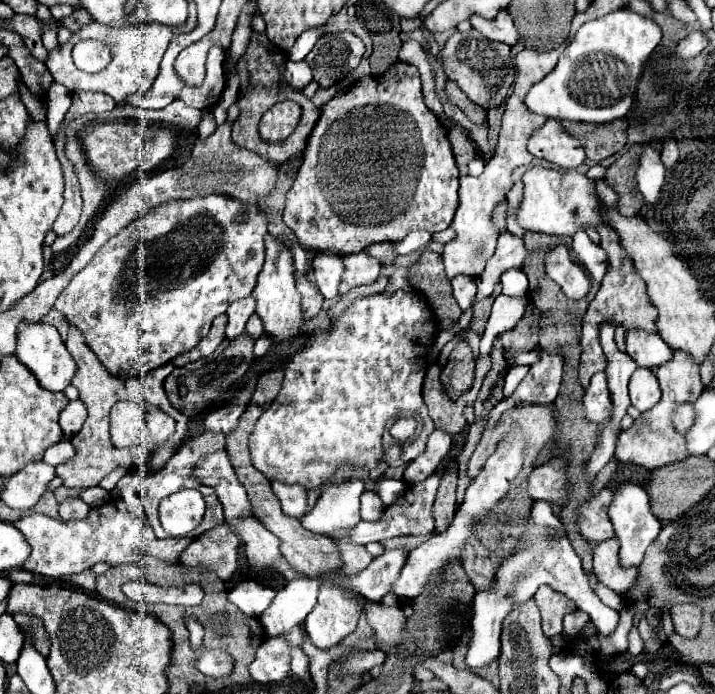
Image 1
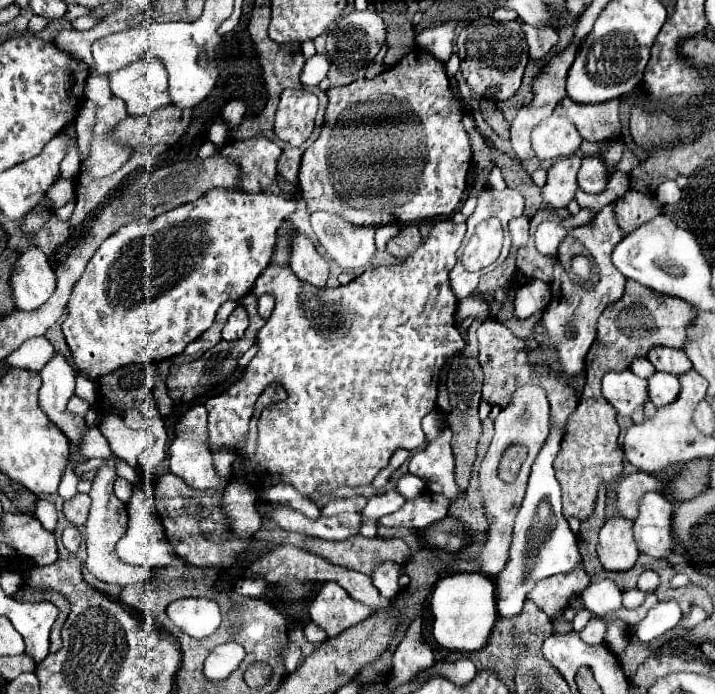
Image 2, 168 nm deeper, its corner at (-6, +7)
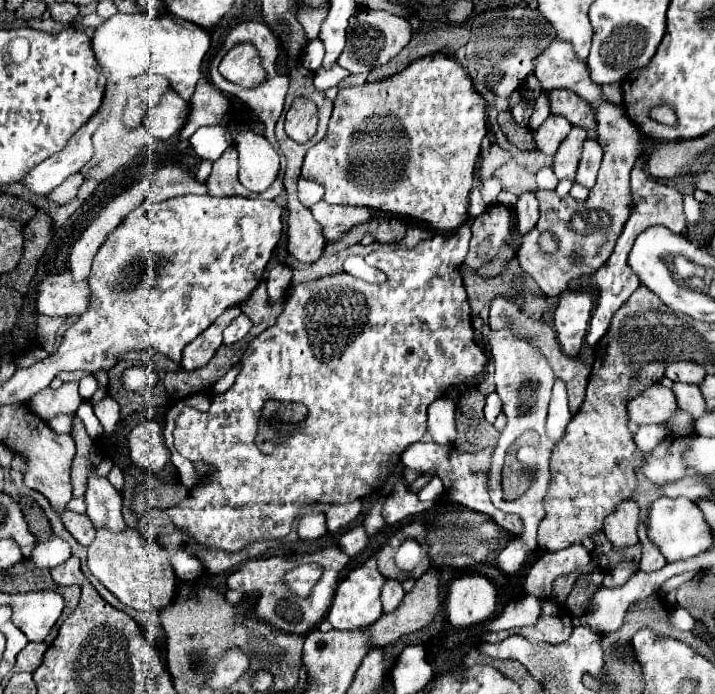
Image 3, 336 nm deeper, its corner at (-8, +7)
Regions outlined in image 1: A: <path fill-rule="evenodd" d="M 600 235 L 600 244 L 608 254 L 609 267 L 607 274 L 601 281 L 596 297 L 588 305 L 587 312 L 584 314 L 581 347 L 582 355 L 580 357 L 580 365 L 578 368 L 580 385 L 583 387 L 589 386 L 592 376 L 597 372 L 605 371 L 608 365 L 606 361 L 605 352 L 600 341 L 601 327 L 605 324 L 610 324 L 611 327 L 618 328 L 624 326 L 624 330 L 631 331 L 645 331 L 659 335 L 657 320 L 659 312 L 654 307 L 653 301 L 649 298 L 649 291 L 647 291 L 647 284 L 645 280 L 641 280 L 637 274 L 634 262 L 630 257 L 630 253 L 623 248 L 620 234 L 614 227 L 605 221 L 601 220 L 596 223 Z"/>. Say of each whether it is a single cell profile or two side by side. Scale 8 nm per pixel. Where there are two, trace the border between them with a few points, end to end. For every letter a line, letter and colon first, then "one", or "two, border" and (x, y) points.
A: one

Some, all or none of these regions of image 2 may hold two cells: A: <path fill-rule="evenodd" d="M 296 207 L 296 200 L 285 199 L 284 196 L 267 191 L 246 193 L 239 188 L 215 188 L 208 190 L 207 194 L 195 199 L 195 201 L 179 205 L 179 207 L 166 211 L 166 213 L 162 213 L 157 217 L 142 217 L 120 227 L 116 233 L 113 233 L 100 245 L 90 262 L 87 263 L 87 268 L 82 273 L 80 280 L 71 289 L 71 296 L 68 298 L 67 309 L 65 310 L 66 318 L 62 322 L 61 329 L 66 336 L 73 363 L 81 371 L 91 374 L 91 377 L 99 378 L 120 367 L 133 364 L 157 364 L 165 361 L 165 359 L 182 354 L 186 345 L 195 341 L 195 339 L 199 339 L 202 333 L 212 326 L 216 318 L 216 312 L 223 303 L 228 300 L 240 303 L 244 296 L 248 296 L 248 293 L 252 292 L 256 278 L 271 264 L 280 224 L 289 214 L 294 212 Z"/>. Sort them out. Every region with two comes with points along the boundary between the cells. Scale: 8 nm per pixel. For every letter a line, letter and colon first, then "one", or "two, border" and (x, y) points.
A: one

